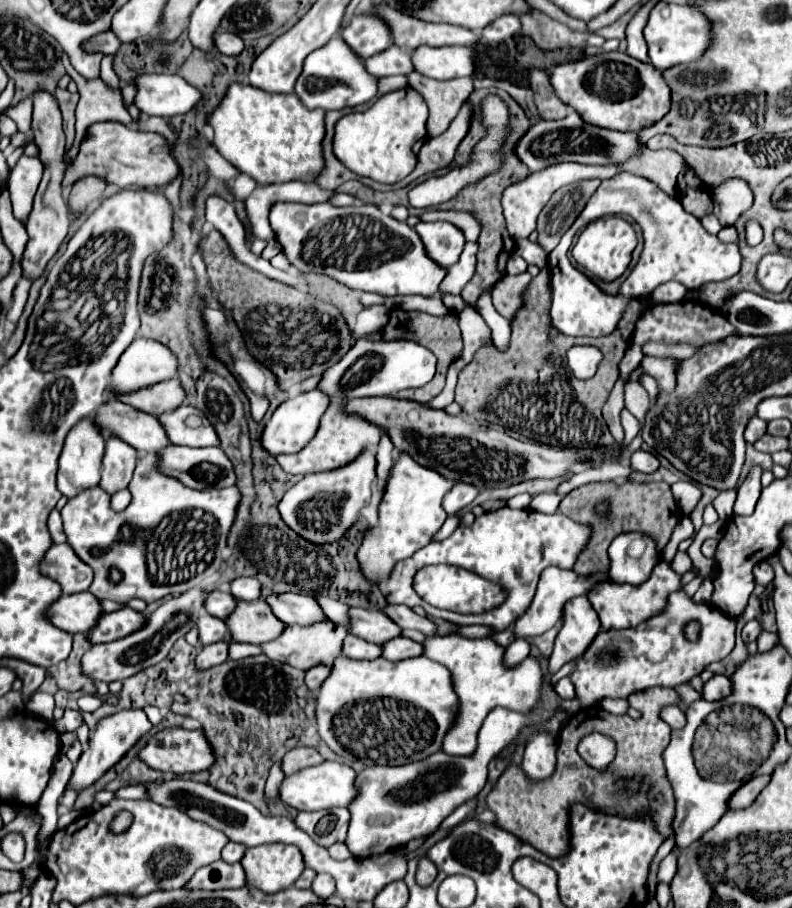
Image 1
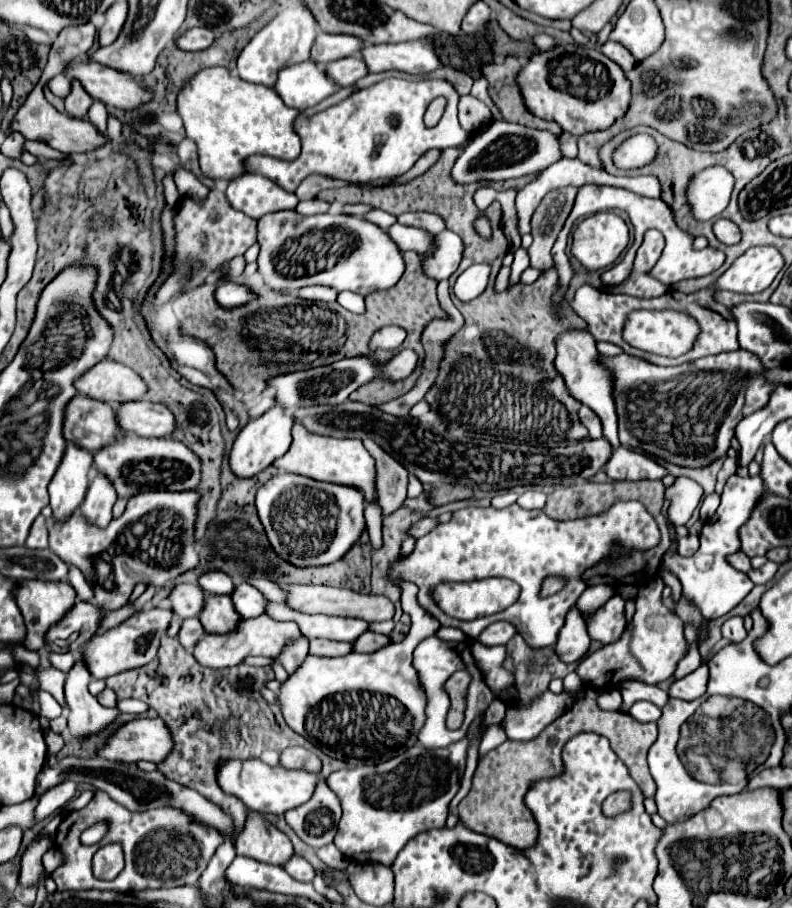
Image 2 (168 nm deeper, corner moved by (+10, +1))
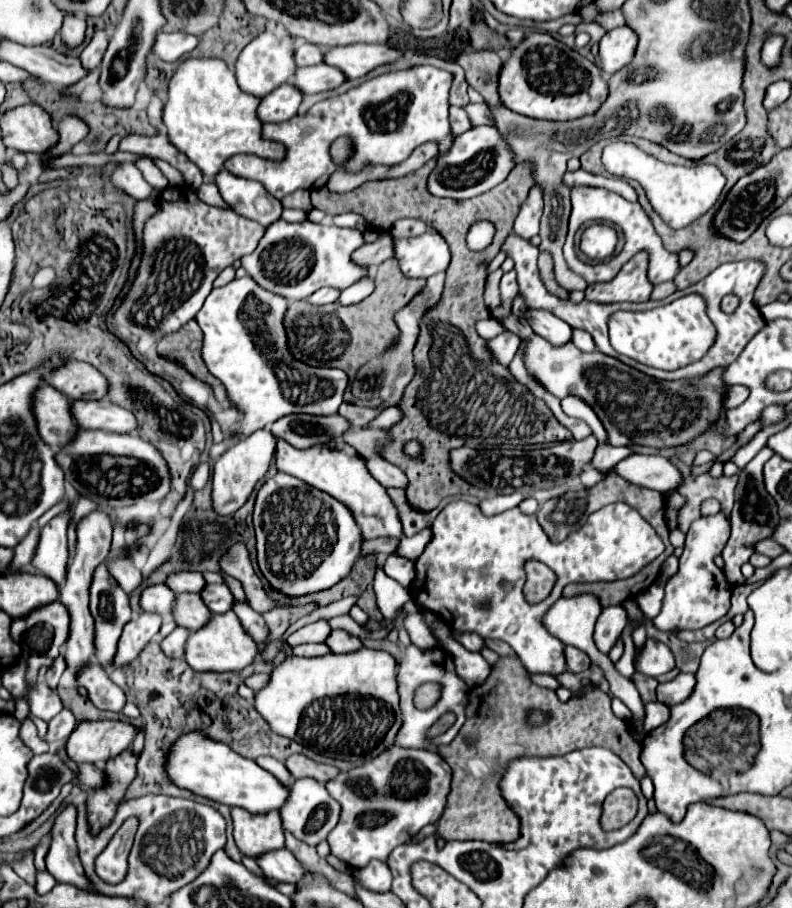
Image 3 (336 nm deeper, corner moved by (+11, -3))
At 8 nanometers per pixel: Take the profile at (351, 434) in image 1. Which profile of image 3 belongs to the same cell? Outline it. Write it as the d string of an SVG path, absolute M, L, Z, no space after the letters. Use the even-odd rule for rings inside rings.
M278 440L276 446L276 468L280 472L292 474L300 480L304 480L306 484L328 492L334 498L340 498L342 504L346 504L360 530L364 540L372 540L372 538L380 538L380 536L402 536L402 524L398 520L398 512L396 506L392 504L390 496L386 494L386 488L372 478L372 474L368 472L366 460L346 442L332 442L332 444L324 444L324 446L312 446L306 450L294 448L292 444L288 444L286 440Z

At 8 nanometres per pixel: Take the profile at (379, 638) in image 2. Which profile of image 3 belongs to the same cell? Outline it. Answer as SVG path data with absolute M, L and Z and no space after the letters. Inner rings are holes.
M332 630L332 636L328 640L328 646L336 652L336 654L348 654L348 652L356 652L362 648L362 640L358 636L352 636L344 630Z

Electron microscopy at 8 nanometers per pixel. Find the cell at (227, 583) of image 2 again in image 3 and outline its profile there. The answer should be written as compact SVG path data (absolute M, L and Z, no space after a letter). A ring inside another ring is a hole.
M176 572L168 578L166 586L174 592L202 592L206 588L206 580L200 572Z

